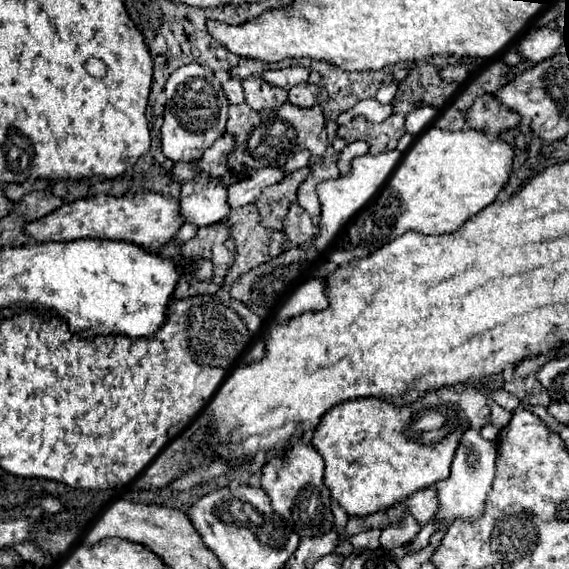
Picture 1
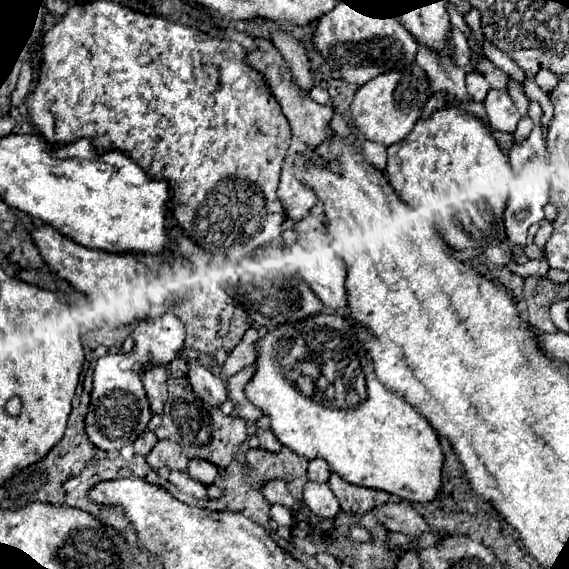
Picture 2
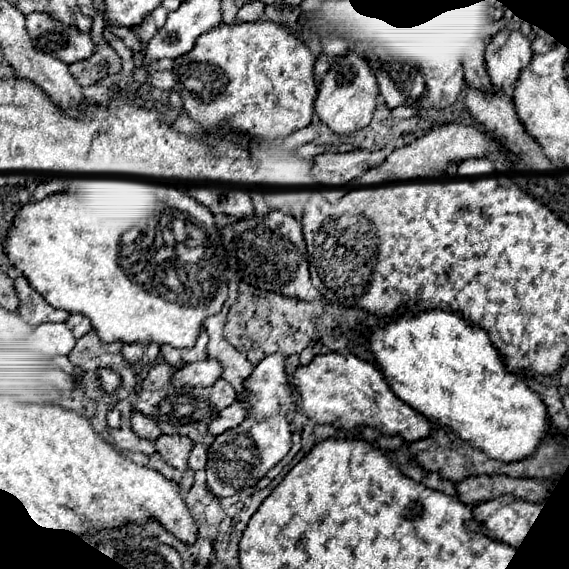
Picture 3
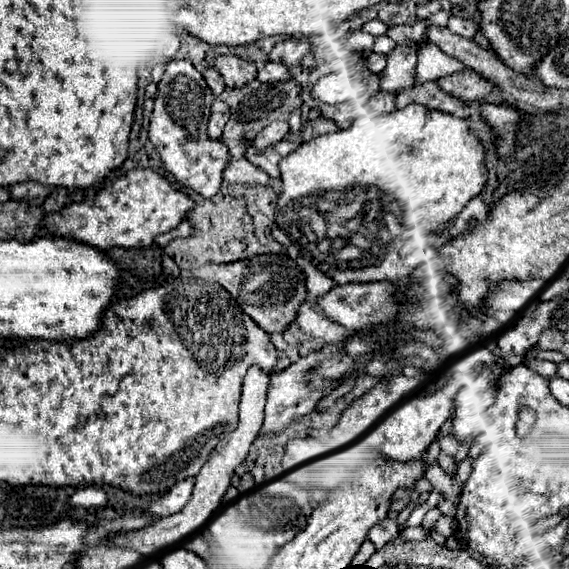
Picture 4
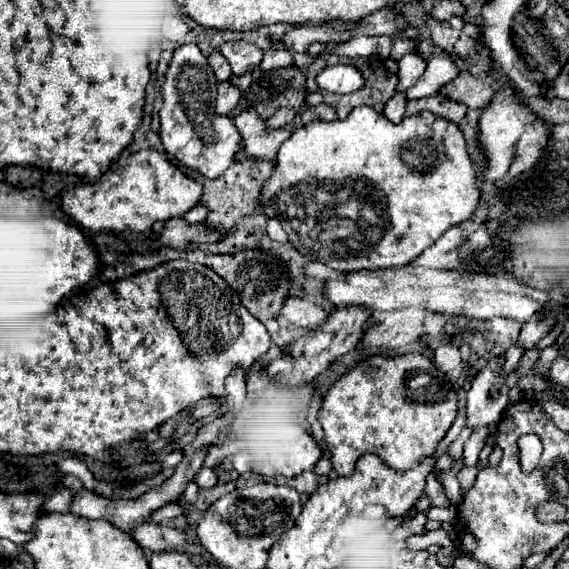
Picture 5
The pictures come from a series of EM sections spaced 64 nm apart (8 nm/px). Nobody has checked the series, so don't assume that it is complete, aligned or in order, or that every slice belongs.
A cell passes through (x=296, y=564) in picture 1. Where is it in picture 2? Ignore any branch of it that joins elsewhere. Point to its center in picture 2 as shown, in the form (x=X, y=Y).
(x=443, y=74)

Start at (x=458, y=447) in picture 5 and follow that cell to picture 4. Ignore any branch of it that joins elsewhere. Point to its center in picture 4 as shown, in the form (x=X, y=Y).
(x=446, y=443)

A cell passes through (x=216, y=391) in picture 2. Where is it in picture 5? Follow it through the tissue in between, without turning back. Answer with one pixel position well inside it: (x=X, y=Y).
(x=284, y=117)

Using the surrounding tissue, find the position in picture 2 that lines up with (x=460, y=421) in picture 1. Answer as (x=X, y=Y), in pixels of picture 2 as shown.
(x=503, y=232)

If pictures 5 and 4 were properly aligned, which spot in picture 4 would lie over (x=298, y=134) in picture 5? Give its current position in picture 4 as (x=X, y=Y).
(x=296, y=146)

